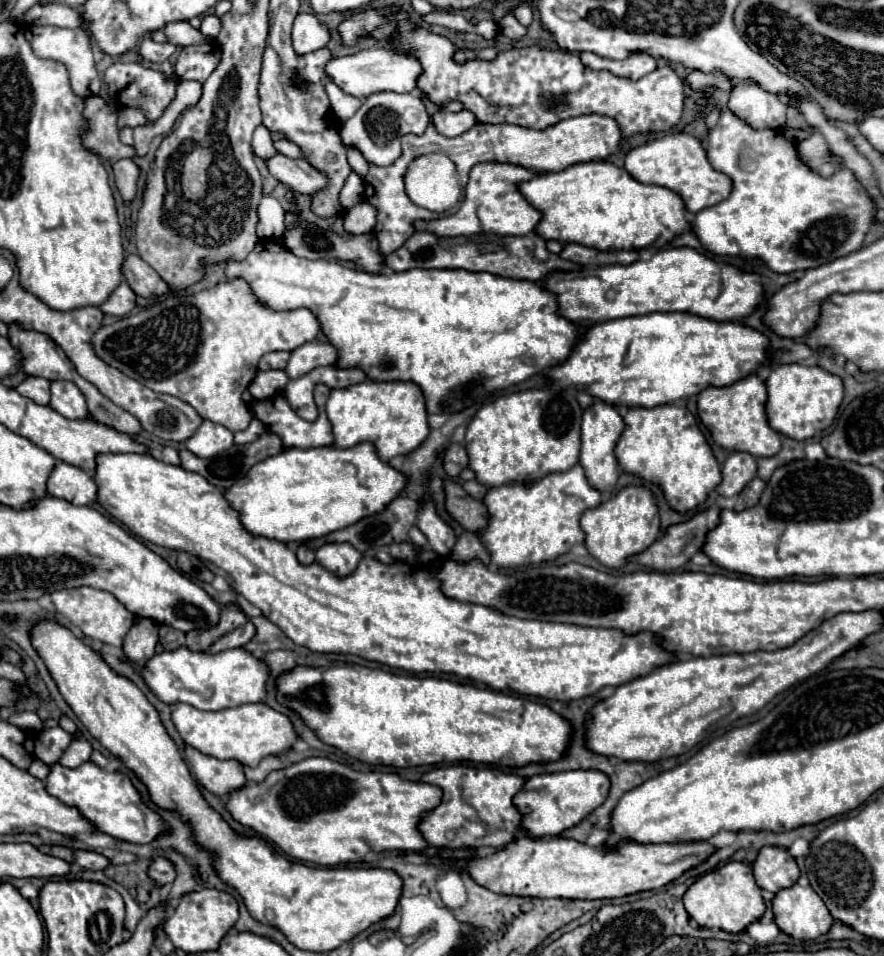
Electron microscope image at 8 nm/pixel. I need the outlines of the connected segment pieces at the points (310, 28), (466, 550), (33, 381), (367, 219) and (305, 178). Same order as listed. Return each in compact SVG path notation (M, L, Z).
M297 14L293 26L293 48L299 54L315 52L327 46L331 32L325 24L317 20L315 14Z
M463 532L457 538L449 558L455 562L461 562L461 564L471 562L471 560L481 560L485 566L489 566L489 552L483 548L483 544L479 542L475 532Z
M27 376L25 382L19 384L19 392L33 400L35 404L47 406L49 404L49 380L45 378L35 378L35 376Z
M359 202L347 210L345 230L349 234L367 234L375 228L375 208L367 202Z
M275 154L269 160L265 160L267 170L285 186L289 186L293 192L301 192L301 194L311 194L311 192L319 192L319 188L327 186L327 178L311 168L311 164L307 164L307 160L303 158L289 158L285 154Z

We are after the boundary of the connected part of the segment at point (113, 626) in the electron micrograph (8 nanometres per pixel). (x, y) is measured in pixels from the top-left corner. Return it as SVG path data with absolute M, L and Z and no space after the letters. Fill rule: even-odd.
M91 586L57 590L51 594L51 602L55 604L57 614L61 614L69 626L79 628L87 638L93 638L111 646L123 646L123 638L129 632L131 624L135 622L135 616L123 604L119 604L115 596Z

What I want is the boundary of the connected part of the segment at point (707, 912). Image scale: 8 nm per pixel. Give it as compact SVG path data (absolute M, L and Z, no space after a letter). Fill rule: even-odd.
M729 862L705 876L701 876L683 896L685 910L703 928L719 928L731 934L743 932L749 924L757 922L765 914L765 902L761 888L755 884L753 870L743 862Z

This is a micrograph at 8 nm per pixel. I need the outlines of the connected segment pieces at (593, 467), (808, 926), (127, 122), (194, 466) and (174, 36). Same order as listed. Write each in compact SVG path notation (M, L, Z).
M595 400L591 408L583 412L583 426L581 426L581 458L579 464L585 470L585 476L589 484L599 492L611 492L619 478L619 464L613 454L615 444L623 432L623 418L619 416L617 408L611 404L605 404L601 400Z
M793 884L791 888L783 888L775 894L773 898L773 914L775 914L775 922L777 926L797 938L797 940L813 940L813 938L819 938L821 934L825 934L831 926L833 926L833 918L831 914L827 912L827 906L823 904L823 900L819 898L819 894L807 886L799 886L799 884Z
M125 108L125 110L121 110L119 112L119 122L117 122L117 126L119 128L123 128L123 126L139 126L139 124L145 124L147 122L147 118L145 118L145 114L143 114L143 110L141 108Z
M265 432L259 436L259 440L243 446L231 446L227 452L215 456L215 458L199 458L187 448L179 448L181 466L185 470L201 474L207 482L211 482L215 488L225 490L229 488L239 476L245 476L251 466L255 466L259 460L265 460L269 456L275 456L283 450L283 444L279 436Z
M179 20L179 22L169 22L165 24L163 28L167 40L171 44L177 44L177 46L191 46L191 44L205 44L207 42L207 36L201 34L201 30L193 28L189 22L185 20Z

